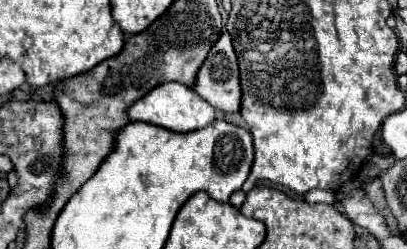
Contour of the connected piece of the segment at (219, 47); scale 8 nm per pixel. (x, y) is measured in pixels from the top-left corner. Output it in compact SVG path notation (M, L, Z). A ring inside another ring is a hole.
M223 33L219 41L211 47L209 57L197 73L195 91L219 111L241 111L239 65L229 33Z

